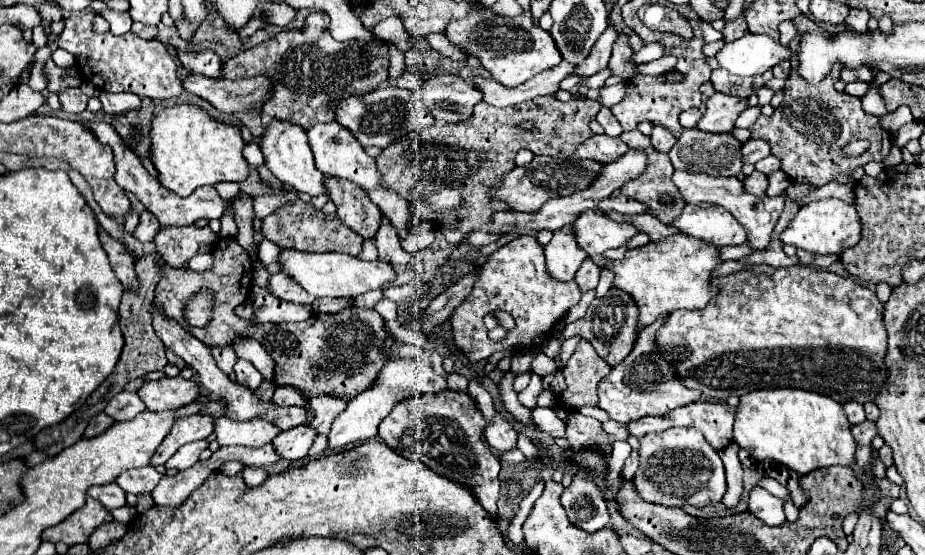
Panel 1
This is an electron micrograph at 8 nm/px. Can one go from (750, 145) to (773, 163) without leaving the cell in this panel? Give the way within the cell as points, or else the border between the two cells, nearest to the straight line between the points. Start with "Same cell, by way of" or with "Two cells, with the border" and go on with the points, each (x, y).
Two cells, with the border (755, 165), (757, 162), (759, 162), (759, 160), (762, 160), (763, 158), (770, 156), (771, 154)

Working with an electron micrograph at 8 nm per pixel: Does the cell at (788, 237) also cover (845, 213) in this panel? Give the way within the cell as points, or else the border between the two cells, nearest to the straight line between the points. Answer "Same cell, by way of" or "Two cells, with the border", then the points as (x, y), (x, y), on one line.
Same cell, by way of (817, 219)

